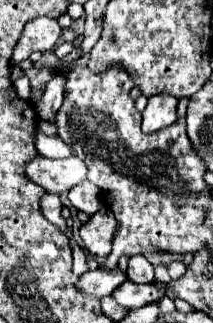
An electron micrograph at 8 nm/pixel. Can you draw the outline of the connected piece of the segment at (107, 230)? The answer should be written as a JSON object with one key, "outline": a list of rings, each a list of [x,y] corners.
{"outline":[[[106,208],[92,214],[90,220],[80,226],[80,238],[84,240],[86,250],[102,258],[106,258],[112,250],[114,232],[116,232],[116,218]]]}

